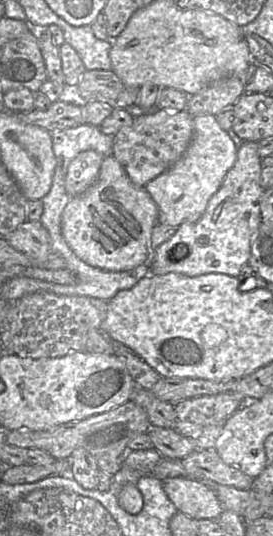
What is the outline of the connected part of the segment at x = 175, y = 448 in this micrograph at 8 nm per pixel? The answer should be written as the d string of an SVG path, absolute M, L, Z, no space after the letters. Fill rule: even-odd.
M151 426L146 432L163 458L181 460L197 451L194 439L172 428Z

